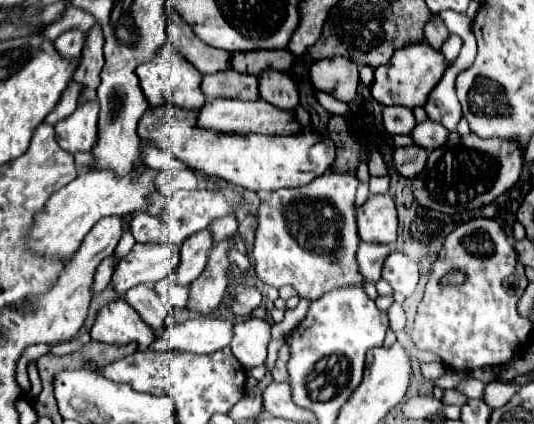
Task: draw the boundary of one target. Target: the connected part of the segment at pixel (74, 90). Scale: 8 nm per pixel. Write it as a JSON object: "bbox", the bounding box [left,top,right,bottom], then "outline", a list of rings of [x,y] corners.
{"bbox":[45,80,83,124],"outline":[[[72,80],[68,88],[62,94],[61,102],[59,102],[59,104],[56,105],[55,110],[45,118],[45,122],[47,122],[47,124],[55,124],[55,122],[67,118],[67,116],[79,106],[81,90],[83,90],[83,86],[81,86],[79,82]]]}

